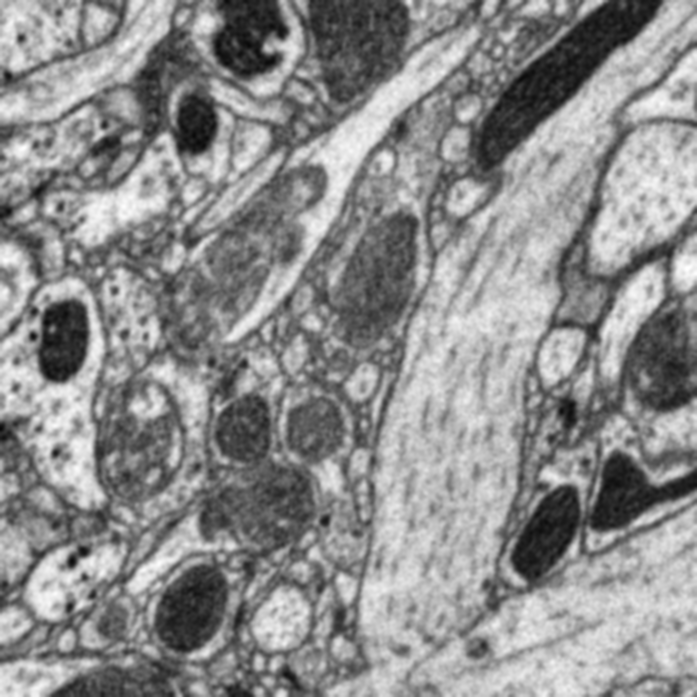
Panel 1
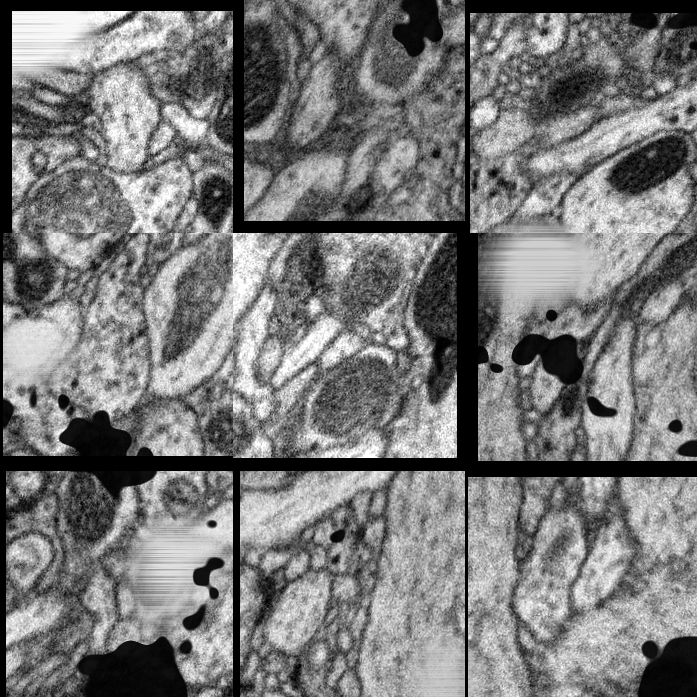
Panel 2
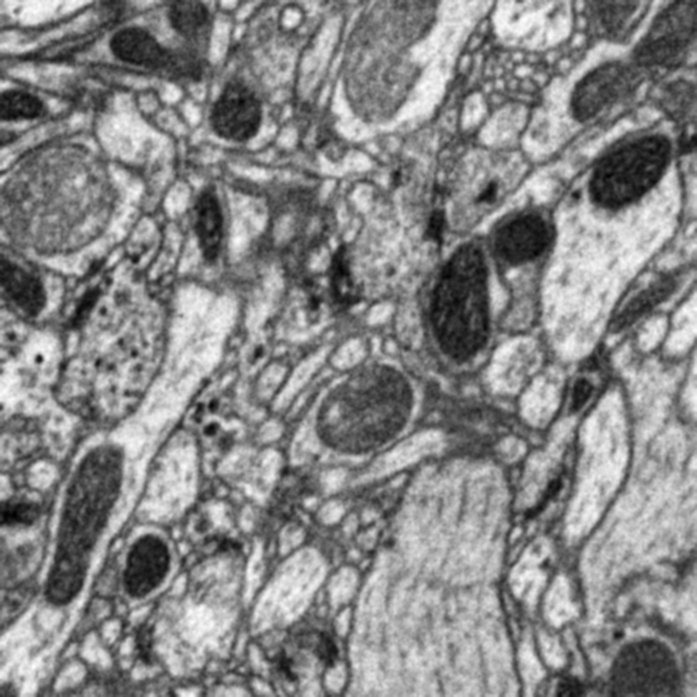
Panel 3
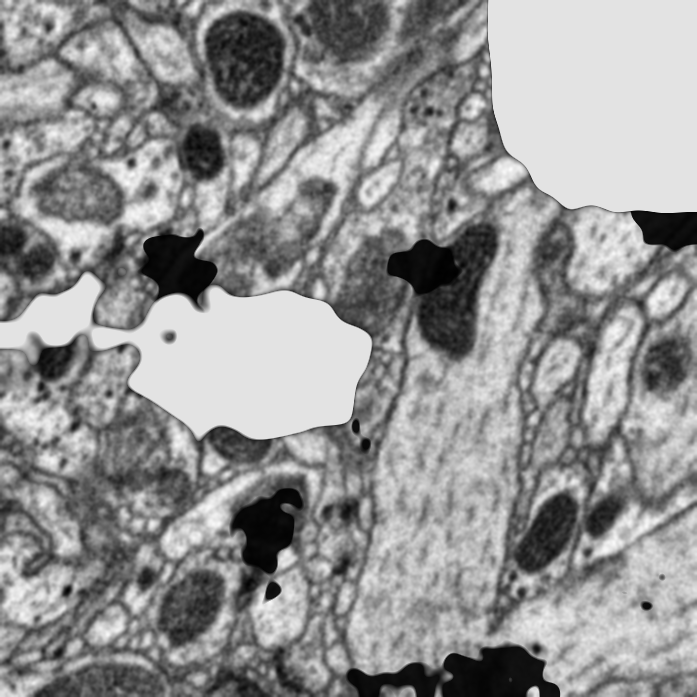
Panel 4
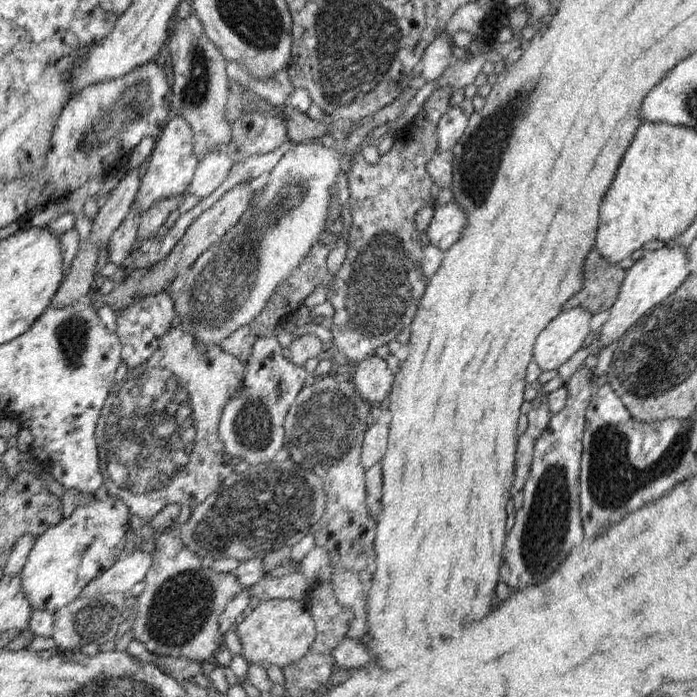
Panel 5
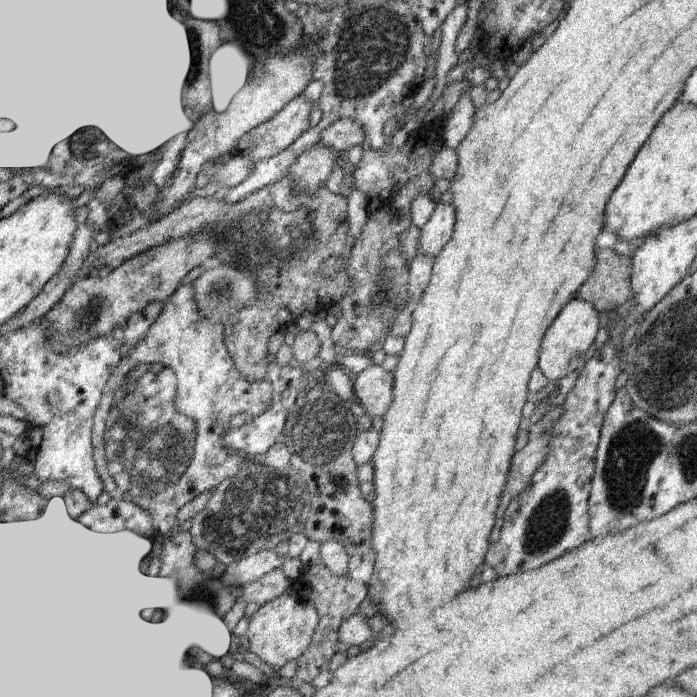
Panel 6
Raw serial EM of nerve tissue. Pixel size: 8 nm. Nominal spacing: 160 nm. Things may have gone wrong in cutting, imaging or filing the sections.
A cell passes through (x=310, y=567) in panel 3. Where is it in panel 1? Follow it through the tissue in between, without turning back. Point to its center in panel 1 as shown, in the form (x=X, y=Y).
(x=283, y=622)

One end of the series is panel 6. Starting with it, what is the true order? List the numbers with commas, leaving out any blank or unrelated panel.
6, 5, 1, 4, 2, 3

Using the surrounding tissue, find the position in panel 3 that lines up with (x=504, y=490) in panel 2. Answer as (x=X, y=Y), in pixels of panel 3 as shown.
(x=503, y=484)

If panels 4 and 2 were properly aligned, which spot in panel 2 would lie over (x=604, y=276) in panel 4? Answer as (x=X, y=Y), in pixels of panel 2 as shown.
(x=611, y=257)

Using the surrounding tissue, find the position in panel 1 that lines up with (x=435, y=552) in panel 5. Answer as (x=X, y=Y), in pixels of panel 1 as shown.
(x=426, y=548)

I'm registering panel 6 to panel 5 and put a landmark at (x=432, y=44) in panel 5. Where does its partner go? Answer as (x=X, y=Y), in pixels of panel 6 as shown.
(x=447, y=35)

